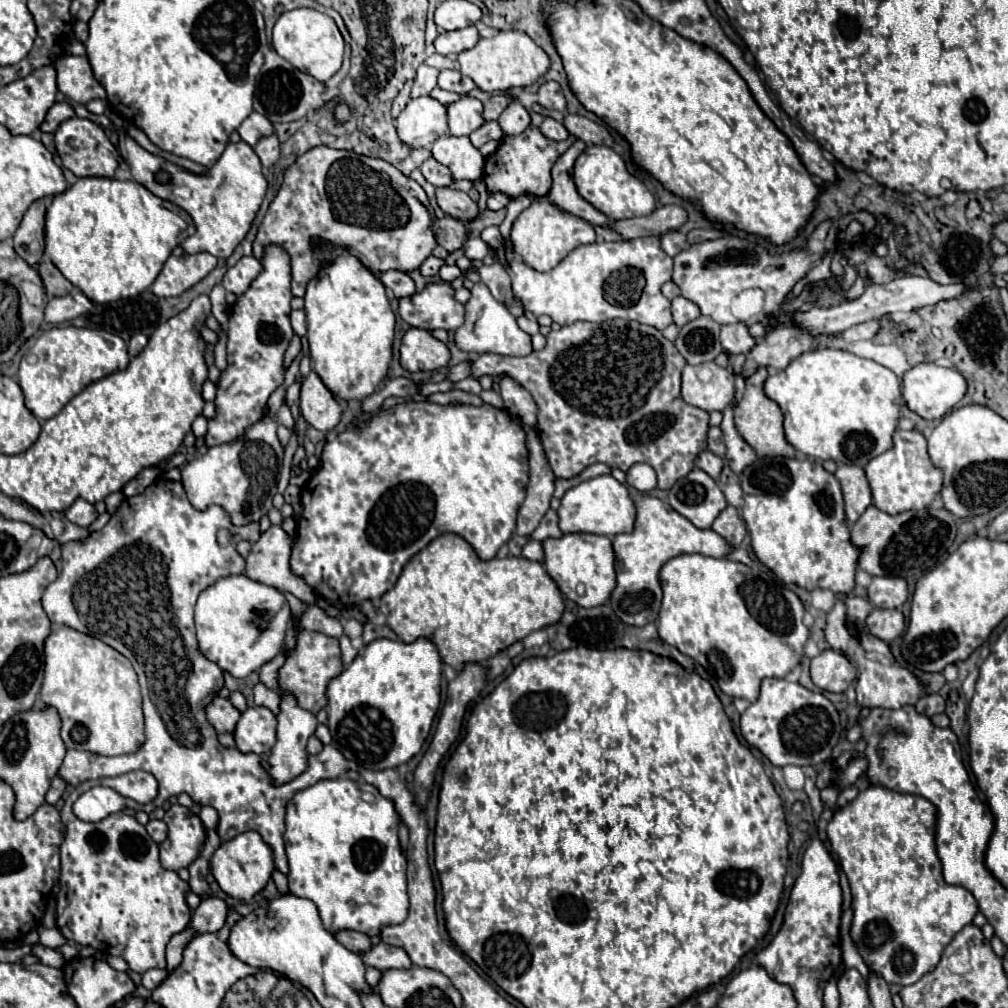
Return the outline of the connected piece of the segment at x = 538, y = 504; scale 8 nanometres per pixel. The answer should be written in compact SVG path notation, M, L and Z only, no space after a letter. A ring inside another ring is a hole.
M525 427L525 431L527 431L531 471L529 471L527 497L525 497L525 501L519 509L519 517L517 517L519 535L531 535L537 529L545 511L549 509L549 503L551 503L551 497L555 491L555 475L545 457L539 435L535 431L531 431L529 427Z

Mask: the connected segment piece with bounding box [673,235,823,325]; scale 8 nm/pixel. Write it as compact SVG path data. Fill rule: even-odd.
M731 235L731 237L725 237L725 239L703 241L703 243L691 245L691 247L687 247L685 251L681 251L681 253L675 257L675 271L673 271L673 281L679 285L679 289L681 289L681 295L683 295L683 297L687 297L687 299L691 299L693 303L697 303L697 305L699 305L699 309L701 309L701 315L707 315L707 317L711 317L711 319L713 319L713 321L717 321L719 325L723 325L723 323L737 323L735 315L731 313L731 301L741 295L741 291L760 289L764 293L764 298L762 298L762 308L764 315L761 317L761 321L766 315L779 311L779 307L781 307L783 303L787 303L787 301L789 301L789 299L787 299L787 295L793 291L795 283L797 283L799 279L803 279L803 277L805 277L805 275L811 271L813 263L817 263L817 261L821 261L821 259L823 259L823 255L821 255L821 253L813 253L809 247L805 247L805 249L791 249L791 251L787 251L787 253L781 253L781 255L771 255L771 253L769 253L765 247L761 247L759 243L755 243L755 241L749 241L749 239L743 239L743 237L737 237L737 235Z

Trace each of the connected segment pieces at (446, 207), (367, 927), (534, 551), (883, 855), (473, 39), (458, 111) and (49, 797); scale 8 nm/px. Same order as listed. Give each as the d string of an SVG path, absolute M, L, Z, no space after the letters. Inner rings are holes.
M437 187L435 189L437 205L451 217L457 217L461 221L469 221L477 217L477 203L469 199L467 193L459 189L449 189L449 187Z
M325 779L303 791L297 791L287 803L285 849L289 859L289 891L311 899L329 933L343 929L359 931L369 937L381 933L387 925L399 925L407 919L409 897L405 883L405 855L397 839L399 815L391 799L383 797L373 785L353 779Z
M529 541L525 547L523 547L523 557L531 559L531 561L537 561L537 563L543 563L543 545L539 541Z
M869 785L847 807L835 811L827 825L833 851L839 855L841 867L851 885L853 925L851 937L869 969L877 969L889 985L911 985L937 967L947 943L973 921L977 901L965 887L945 883L941 861L935 849L935 805L917 795L891 791L883 785Z
M475 25L455 31L441 31L435 39L435 49L441 55L457 55L465 49L471 49L479 41L479 31Z
M463 97L449 105L449 133L451 135L471 135L475 129L485 125L483 103L473 97Z
M55 777L55 779L51 781L51 787L49 787L47 795L45 795L45 803L55 805L55 803L57 803L57 799L63 795L65 787L67 787L67 783L65 783L61 777Z

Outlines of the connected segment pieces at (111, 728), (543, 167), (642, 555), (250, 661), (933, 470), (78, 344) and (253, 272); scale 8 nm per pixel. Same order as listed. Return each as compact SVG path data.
M55 625L45 641L45 677L41 701L57 707L67 749L97 755L135 753L145 743L141 693L135 669L127 657L103 641L65 625Z
M529 125L519 135L505 135L499 141L495 153L485 159L483 167L483 183L487 193L505 193L507 197L521 197L521 195L535 195L545 197L551 189L551 167L561 153L565 153L573 145L575 137L569 135L565 141L553 141L545 137L539 127Z
M643 497L637 501L637 521L631 535L617 535L613 539L617 557L617 587L611 593L609 605L615 615L627 625L647 625L657 619L663 591L659 581L659 569L669 559L683 553L701 553L709 557L725 557L731 545L713 529L697 529L691 521L679 515L667 501L657 497Z
M243 573L217 579L199 595L195 605L195 629L201 653L233 677L247 677L277 657L289 621L291 611L285 595Z
M897 429L893 435L893 447L869 461L865 473L871 485L873 505L889 515L929 507L943 487L943 471L931 463L927 453L927 439L919 431L903 433L903 429Z
M57 324L37 337L19 365L19 385L25 393L25 405L39 419L55 417L89 383L129 365L127 343L121 337L105 329Z
M247 255L247 257L241 257L233 267L227 269L225 277L223 277L223 287L225 291L231 291L235 293L237 297L243 295L251 281L263 271L263 265L259 259L255 259L253 255Z

